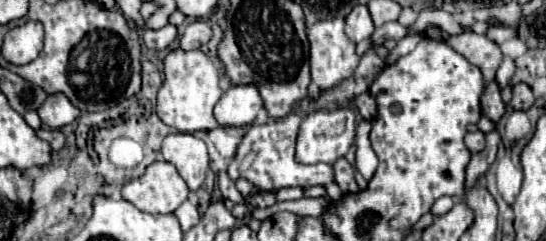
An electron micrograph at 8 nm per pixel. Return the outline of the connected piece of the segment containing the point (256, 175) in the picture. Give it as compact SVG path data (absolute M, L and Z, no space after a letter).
M301 103L287 117L277 119L273 123L265 123L265 125L251 125L245 131L243 141L241 141L241 145L239 145L239 149L237 149L237 153L231 159L229 169L227 169L229 177L233 181L239 177L245 177L247 181L257 183L257 187L261 191L279 191L285 187L311 187L311 185L325 187L329 197L339 191L331 165L327 165L327 163L301 165L295 161L295 137L297 137L299 123L303 119L299 115L299 109L301 109Z

